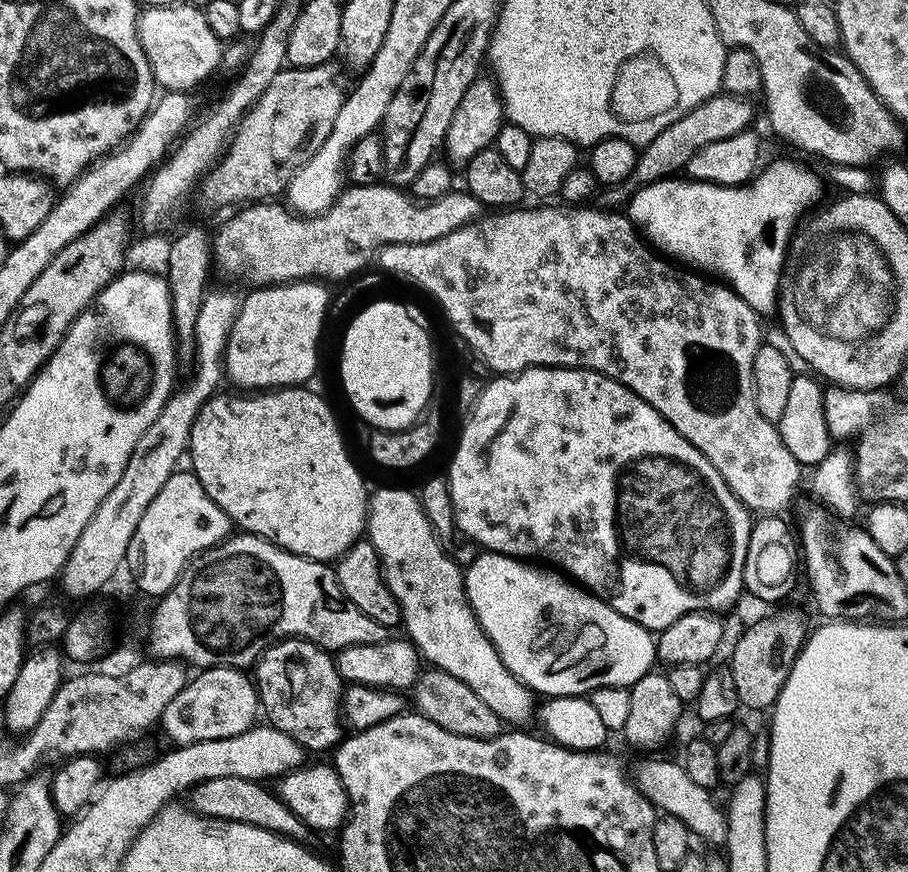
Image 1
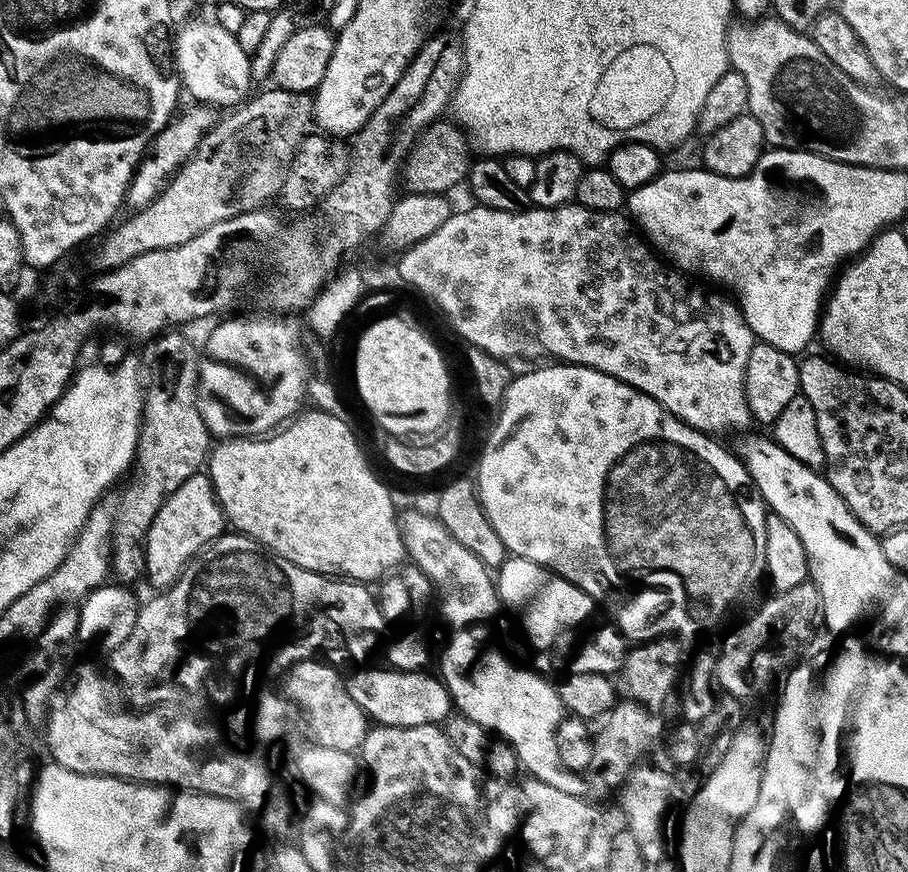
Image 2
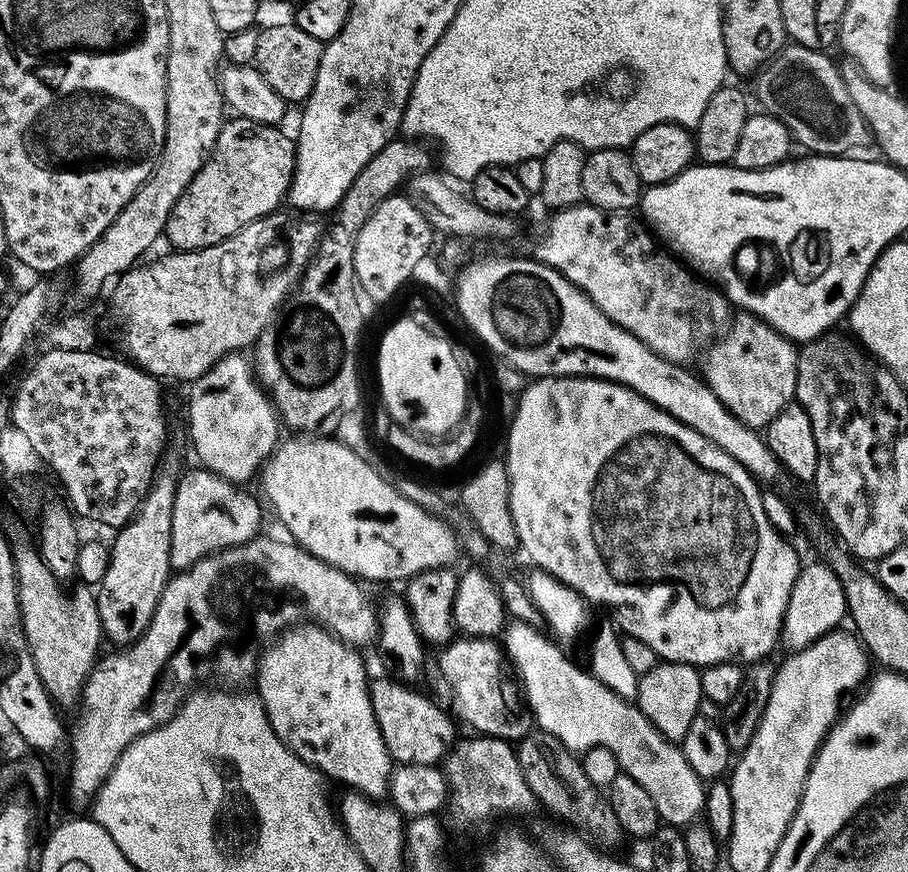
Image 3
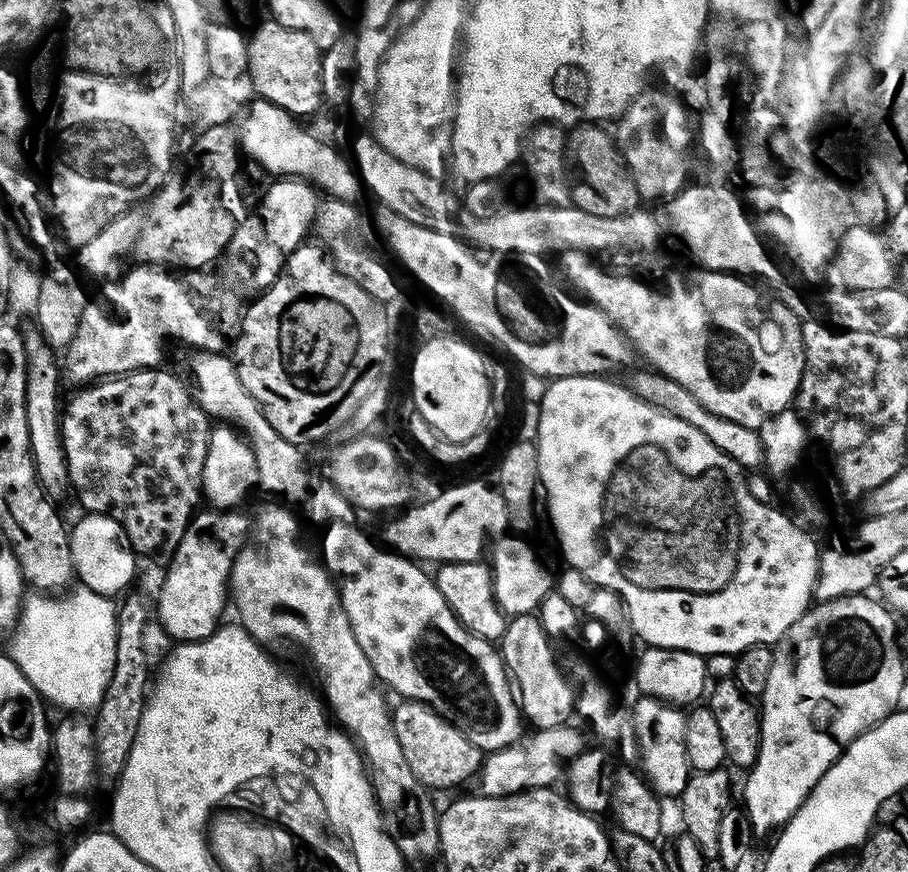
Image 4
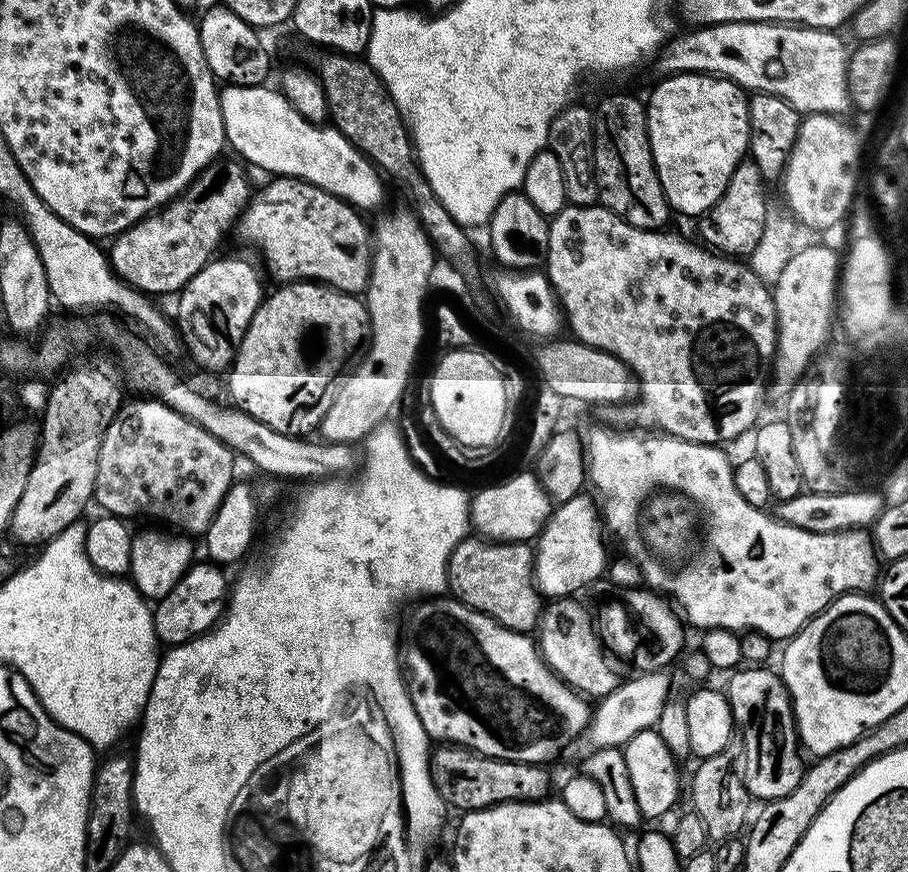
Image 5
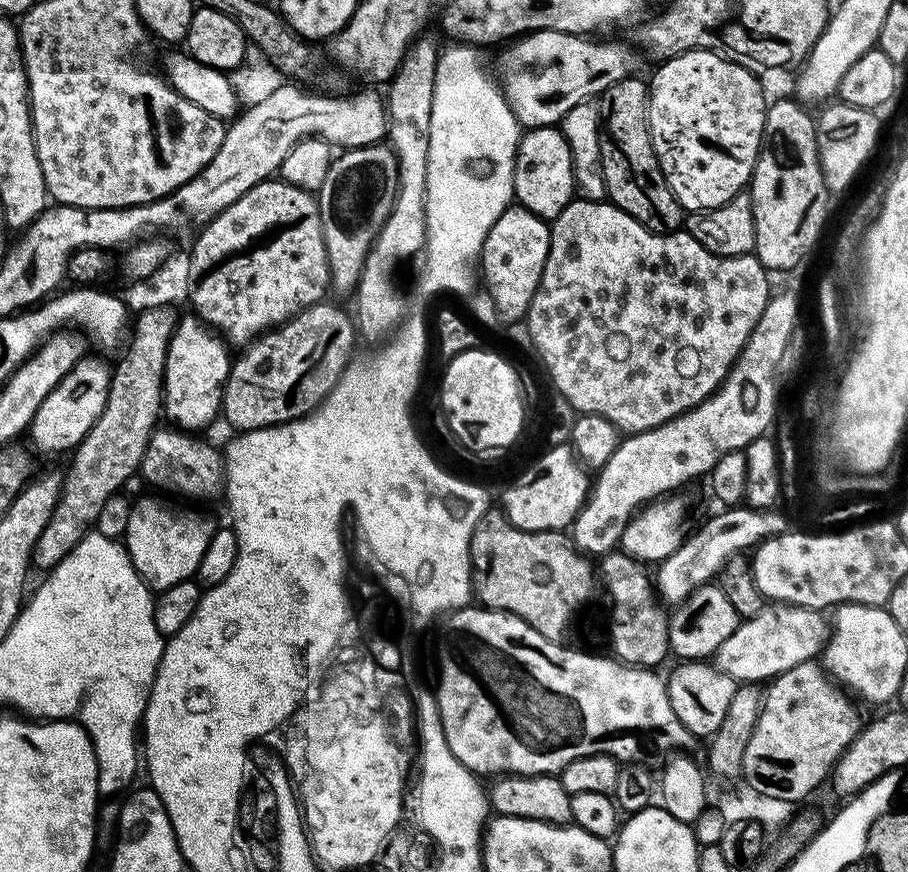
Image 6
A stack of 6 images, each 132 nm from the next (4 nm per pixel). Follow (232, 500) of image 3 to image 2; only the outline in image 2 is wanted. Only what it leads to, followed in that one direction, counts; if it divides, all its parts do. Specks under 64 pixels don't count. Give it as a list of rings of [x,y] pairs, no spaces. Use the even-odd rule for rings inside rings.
[[[195,474],[184,481],[177,483],[168,492],[161,502],[161,506],[147,529],[147,537],[143,541],[144,569],[150,580],[165,580],[169,586],[175,584],[176,577],[180,575],[185,564],[196,555],[197,552],[209,547],[213,542],[219,541],[226,528],[226,517],[216,500],[216,495],[209,483],[207,475]]]

